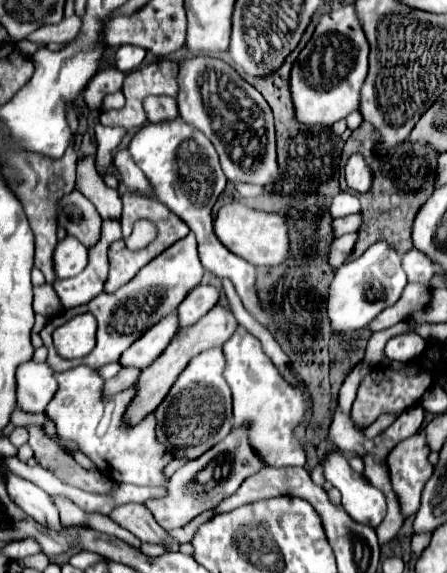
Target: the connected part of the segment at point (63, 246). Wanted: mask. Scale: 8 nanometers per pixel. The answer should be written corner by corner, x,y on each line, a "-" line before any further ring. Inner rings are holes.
67,235
63,241
59,241
53,257
57,277
67,279
81,273
81,269
87,265
87,247
79,243
77,237

